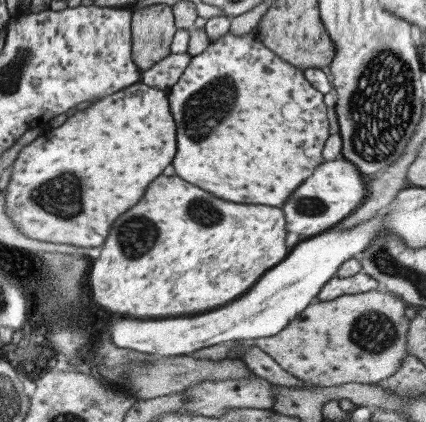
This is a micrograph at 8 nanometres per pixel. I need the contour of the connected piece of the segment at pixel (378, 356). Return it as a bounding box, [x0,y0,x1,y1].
[252,289,410,386]

